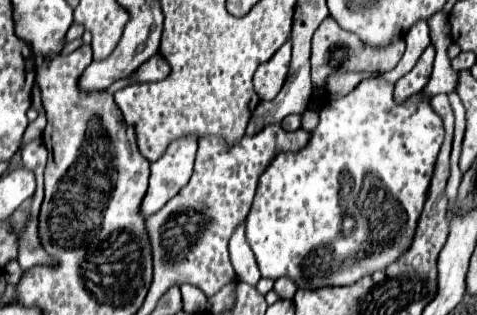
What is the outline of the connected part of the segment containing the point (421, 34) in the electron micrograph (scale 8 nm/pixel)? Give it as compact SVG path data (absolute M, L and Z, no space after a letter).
M427 21L415 23L409 29L409 33L405 35L405 41L407 41L407 49L405 49L405 55L401 57L401 61L397 63L397 67L381 73L379 79L385 79L387 83L397 83L403 75L407 75L407 71L413 69L413 65L417 63L417 59L421 57L425 47L431 43L431 31L429 31Z

